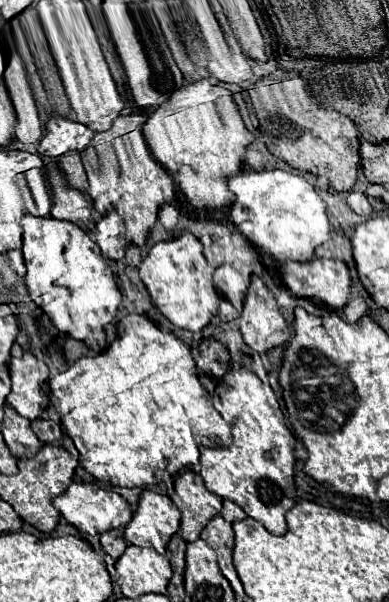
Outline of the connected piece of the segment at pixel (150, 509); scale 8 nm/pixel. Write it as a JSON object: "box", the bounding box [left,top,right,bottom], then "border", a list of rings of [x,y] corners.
{"box":[125,490,181,554],"border":[[[143,490],[133,520],[125,526],[125,540],[133,546],[151,546],[165,554],[173,534],[179,532],[181,512],[171,498]]]}

